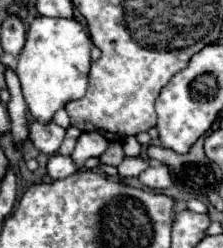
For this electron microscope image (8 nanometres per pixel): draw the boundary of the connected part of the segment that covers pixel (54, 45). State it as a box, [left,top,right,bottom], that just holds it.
[16,16,94,122]

